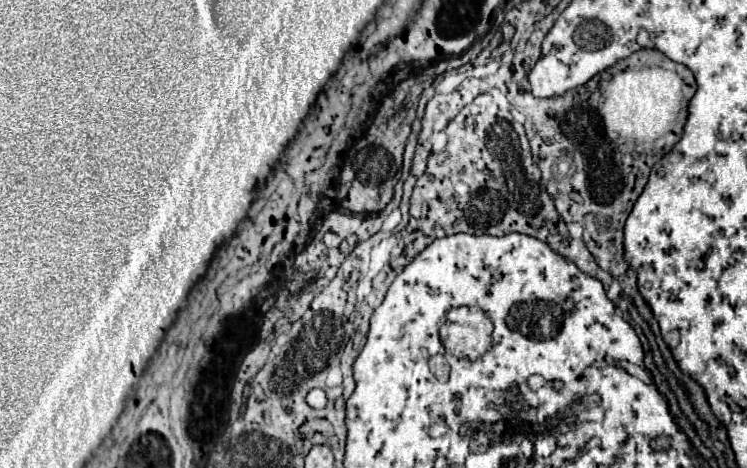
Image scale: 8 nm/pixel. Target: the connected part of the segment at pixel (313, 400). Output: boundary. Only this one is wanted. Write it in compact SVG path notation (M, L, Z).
M314 388L306 396L306 402L312 408L319 409L327 404L327 397L322 389Z

